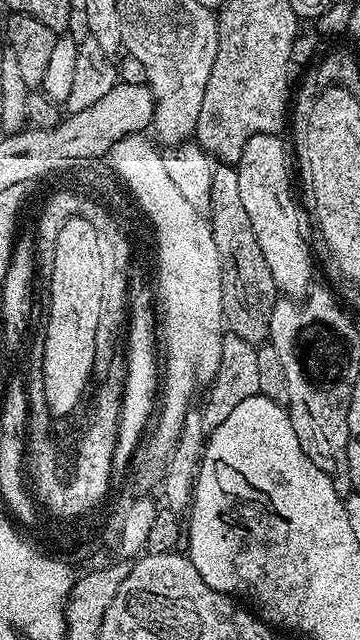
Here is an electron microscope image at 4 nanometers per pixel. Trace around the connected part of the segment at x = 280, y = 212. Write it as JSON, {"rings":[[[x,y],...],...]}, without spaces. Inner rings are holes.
{"rings":[[[280,134],[250,136],[246,148],[242,148],[240,161],[234,167],[238,174],[239,196],[250,216],[251,227],[257,233],[267,267],[273,272],[274,284],[283,297],[300,300],[313,285],[312,254],[300,231],[300,210],[292,195],[292,178],[288,175],[288,150],[282,139]]]}

